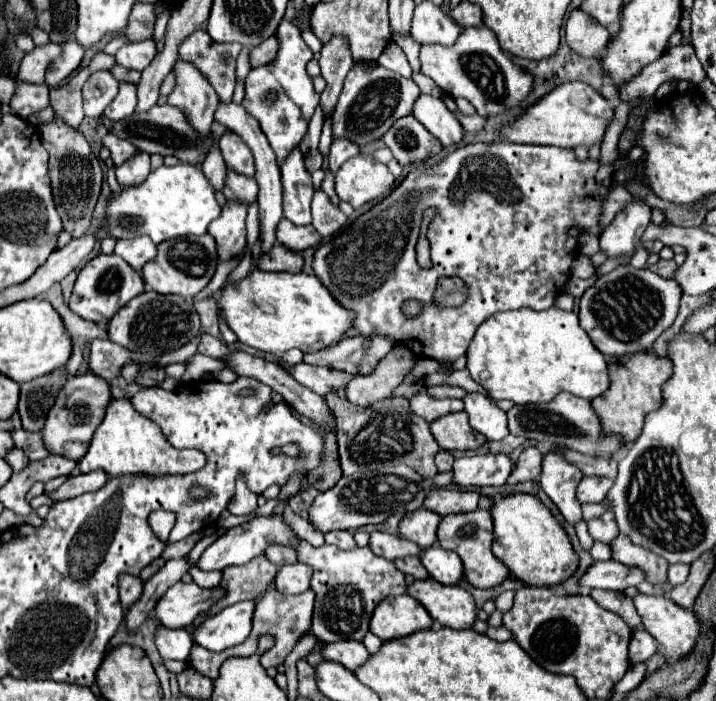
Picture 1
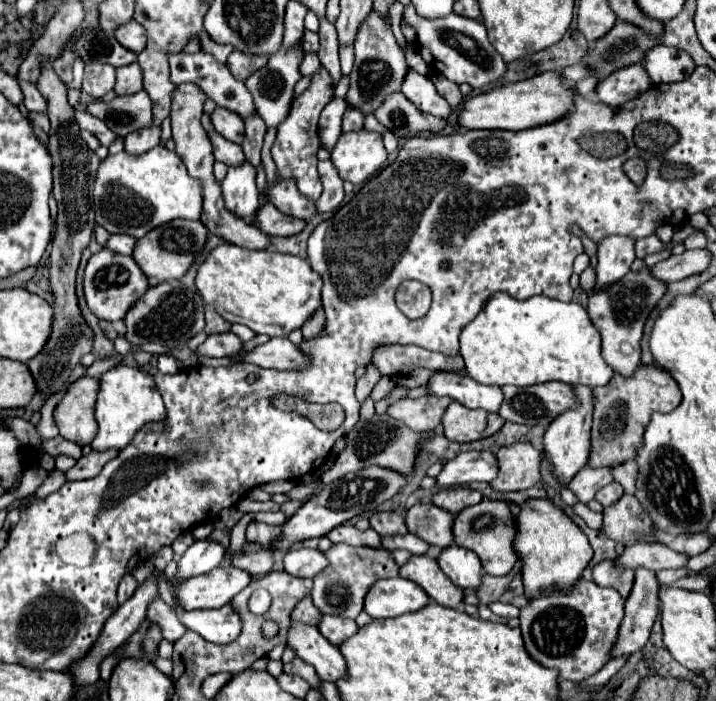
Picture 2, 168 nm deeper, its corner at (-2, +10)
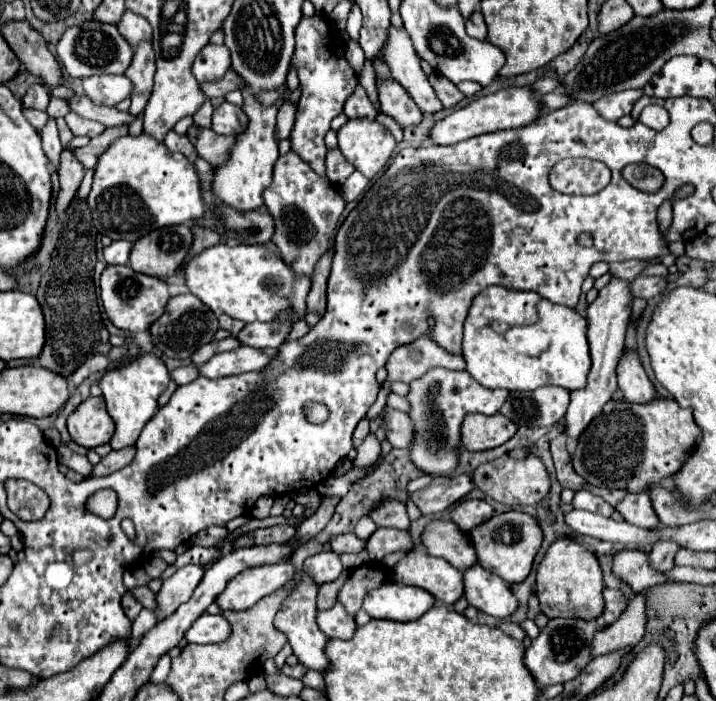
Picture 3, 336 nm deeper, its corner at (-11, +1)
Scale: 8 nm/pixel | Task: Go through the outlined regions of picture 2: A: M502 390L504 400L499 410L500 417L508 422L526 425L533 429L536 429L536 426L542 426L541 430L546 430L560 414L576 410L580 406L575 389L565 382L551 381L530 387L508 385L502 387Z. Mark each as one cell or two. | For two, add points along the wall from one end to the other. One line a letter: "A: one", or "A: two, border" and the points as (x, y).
A: one

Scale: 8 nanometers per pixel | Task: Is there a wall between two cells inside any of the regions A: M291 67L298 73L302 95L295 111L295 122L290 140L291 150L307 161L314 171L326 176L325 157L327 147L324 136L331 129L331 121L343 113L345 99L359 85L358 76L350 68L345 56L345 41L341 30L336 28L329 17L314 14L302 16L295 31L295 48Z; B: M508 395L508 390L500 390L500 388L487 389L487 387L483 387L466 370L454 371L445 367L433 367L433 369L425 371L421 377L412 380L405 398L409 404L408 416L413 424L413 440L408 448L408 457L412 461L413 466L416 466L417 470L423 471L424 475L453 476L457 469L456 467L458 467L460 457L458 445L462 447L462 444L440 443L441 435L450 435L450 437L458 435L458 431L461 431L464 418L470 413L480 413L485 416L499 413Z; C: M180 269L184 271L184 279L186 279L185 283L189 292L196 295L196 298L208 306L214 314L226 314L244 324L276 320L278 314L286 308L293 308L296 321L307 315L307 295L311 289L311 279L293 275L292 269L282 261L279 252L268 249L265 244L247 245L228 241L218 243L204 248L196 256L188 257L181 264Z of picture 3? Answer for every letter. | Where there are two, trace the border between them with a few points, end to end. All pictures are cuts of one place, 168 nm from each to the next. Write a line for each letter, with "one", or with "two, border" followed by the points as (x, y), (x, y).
A: one
B: one
C: one

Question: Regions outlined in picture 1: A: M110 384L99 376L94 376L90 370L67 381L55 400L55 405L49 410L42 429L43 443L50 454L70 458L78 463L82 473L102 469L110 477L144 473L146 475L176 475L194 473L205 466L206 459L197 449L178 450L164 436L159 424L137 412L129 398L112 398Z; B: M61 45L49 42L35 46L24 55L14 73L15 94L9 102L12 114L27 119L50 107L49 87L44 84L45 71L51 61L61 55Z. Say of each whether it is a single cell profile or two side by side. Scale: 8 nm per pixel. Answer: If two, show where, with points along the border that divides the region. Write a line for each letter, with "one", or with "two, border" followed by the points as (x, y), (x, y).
A: two, border (112, 398), (106, 405), (102, 420), (93, 432), (87, 451), (78, 463)
B: two, border (15, 77), (18, 76), (29, 82), (43, 83)

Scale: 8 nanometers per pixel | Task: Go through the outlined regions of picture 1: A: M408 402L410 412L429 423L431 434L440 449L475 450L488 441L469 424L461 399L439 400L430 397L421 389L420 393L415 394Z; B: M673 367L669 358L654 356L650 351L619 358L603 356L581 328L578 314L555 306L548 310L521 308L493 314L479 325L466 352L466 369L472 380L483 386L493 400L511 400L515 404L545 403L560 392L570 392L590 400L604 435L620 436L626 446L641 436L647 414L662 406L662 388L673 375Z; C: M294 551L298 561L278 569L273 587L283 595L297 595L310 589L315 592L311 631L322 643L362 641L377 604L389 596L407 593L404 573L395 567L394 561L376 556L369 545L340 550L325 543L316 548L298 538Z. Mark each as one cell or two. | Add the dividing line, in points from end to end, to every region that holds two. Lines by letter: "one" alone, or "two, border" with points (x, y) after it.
A: two, border (463, 411), (453, 411), (441, 415), (430, 425)
B: two, border (606, 357), (609, 385), (603, 393), (596, 395), (590, 400)
C: two, border (297, 561), (306, 563), (312, 569), (309, 583), (310, 588)

